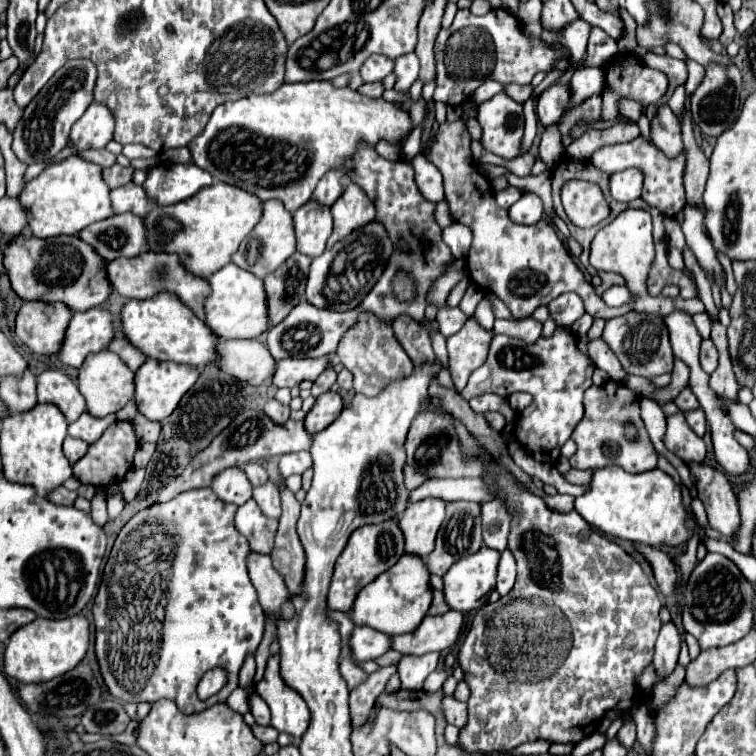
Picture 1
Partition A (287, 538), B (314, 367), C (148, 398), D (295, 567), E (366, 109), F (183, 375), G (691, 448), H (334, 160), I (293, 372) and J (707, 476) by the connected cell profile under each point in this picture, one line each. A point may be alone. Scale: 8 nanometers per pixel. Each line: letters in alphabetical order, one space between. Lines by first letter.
A D
B I
C F
E H
G
J

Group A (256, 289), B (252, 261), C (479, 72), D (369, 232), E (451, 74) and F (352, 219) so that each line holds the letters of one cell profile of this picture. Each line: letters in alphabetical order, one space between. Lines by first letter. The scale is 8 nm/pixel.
A
B
C E
D
F

